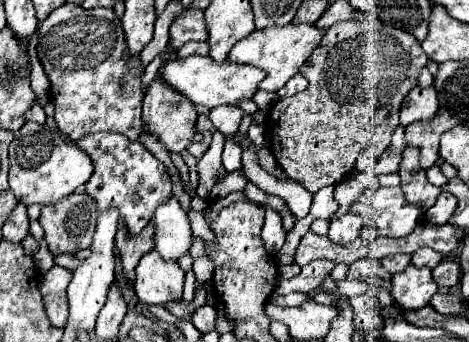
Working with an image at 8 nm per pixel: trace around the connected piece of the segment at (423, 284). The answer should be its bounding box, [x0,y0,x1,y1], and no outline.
[390,265,438,311]

